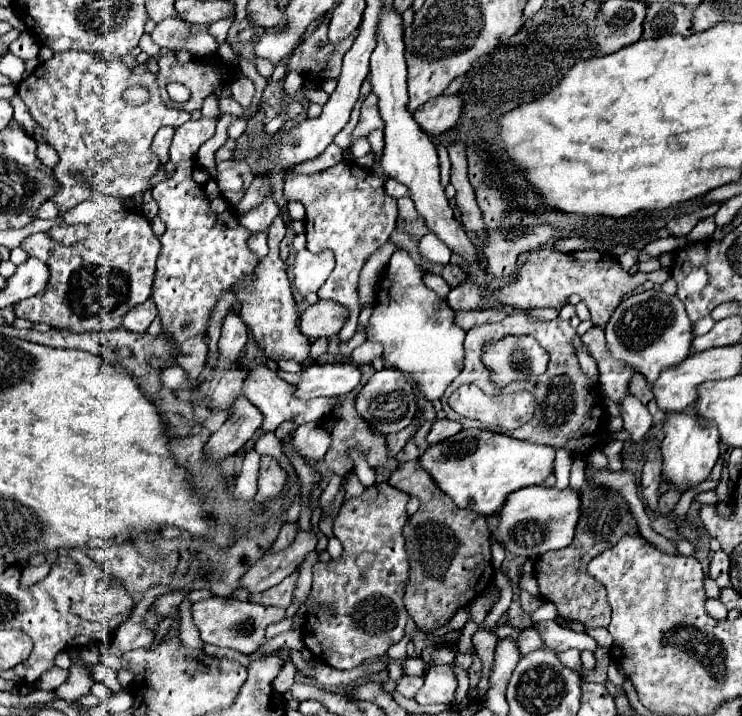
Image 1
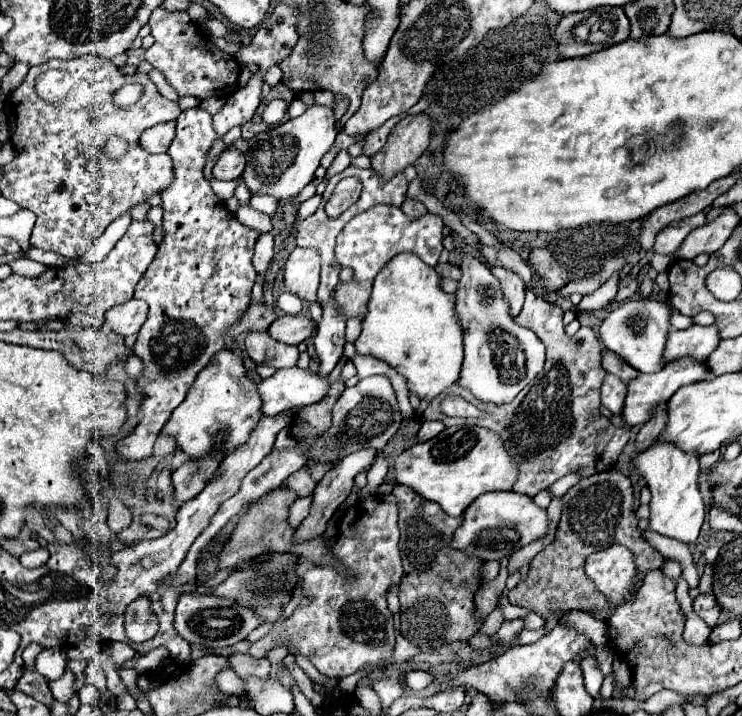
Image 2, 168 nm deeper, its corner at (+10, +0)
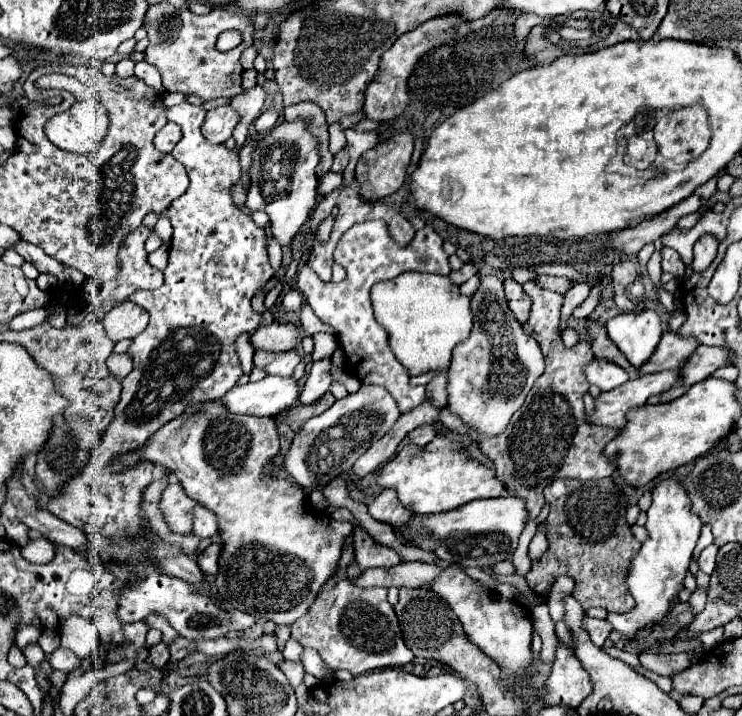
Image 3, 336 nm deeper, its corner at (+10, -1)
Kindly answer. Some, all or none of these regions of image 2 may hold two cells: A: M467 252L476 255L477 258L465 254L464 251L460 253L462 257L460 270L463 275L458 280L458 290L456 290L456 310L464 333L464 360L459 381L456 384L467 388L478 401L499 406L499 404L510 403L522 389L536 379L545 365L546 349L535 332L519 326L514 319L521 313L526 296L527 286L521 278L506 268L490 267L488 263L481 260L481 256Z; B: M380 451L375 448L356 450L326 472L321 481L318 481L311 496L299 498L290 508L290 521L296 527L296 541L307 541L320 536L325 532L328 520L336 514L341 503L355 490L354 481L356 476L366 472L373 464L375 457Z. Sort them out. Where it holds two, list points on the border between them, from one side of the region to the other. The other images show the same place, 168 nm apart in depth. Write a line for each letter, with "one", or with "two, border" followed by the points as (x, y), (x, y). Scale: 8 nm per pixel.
A: two, border (490, 267), (490, 271), (498, 279), (503, 296), (509, 305), (509, 310), (513, 317)
B: two, border (312, 494), (309, 512), (298, 527)

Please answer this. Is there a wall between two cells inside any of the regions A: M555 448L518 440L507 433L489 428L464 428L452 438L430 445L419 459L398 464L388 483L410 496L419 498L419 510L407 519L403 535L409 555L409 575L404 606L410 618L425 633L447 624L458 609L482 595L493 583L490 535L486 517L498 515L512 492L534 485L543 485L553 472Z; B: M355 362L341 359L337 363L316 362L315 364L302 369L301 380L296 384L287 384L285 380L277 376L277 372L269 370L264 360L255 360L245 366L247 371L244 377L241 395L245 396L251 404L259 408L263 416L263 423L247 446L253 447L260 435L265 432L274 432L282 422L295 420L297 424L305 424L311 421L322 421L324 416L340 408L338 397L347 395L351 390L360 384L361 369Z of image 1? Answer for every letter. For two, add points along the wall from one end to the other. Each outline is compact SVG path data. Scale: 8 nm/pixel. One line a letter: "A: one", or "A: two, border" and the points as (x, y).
A: two, border (419, 459), (419, 464), (456, 505), (473, 509), (485, 517)
B: two, border (296, 385), (294, 393), (299, 397), (337, 397)

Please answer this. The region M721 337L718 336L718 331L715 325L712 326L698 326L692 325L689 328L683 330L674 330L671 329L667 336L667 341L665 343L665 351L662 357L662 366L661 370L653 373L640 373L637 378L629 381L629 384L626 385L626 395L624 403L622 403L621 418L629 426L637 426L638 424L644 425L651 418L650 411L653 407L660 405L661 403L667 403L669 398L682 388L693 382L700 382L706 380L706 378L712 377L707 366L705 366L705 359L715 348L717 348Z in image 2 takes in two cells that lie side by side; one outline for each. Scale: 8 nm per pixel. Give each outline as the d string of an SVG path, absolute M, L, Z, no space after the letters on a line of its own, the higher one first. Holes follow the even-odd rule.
M692 325L683 330L671 329L665 343L662 363L689 356L699 362L704 362L707 356L717 348L721 337L715 325Z
M685 356L674 360L673 362L664 363L661 370L653 373L640 373L637 378L629 381L626 385L626 395L624 403L622 403L621 418L629 426L637 426L638 424L644 425L651 418L650 411L653 407L661 403L667 403L669 398L682 388L693 382L700 382L706 378L712 377L707 366L704 362L699 362L694 358Z

